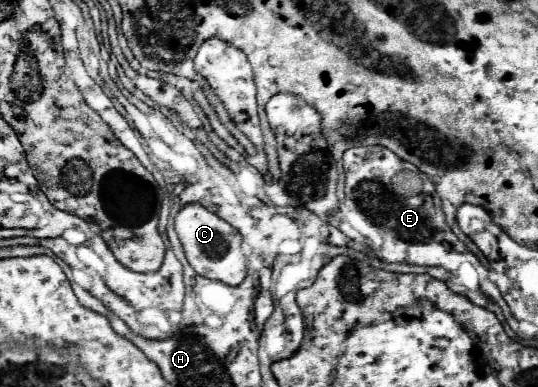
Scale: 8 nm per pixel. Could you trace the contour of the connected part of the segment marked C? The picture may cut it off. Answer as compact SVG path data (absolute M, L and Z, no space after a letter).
M188 204L184 206L178 216L174 218L176 234L182 242L184 254L190 262L190 266L204 278L224 282L228 286L240 286L242 280L246 278L246 268L248 268L248 258L242 252L242 236L238 234L236 228L232 228L228 222L218 218L214 212L206 210L204 206L198 204Z

